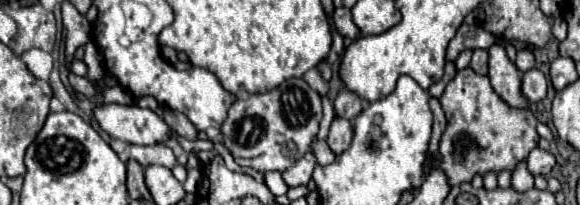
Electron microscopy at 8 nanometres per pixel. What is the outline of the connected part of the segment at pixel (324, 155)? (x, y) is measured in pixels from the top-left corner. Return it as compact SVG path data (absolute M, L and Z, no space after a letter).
M317 140L315 148L313 148L313 154L317 156L317 162L323 164L323 166L327 166L335 160L335 154L333 154L333 150L329 148L329 144L325 140Z

